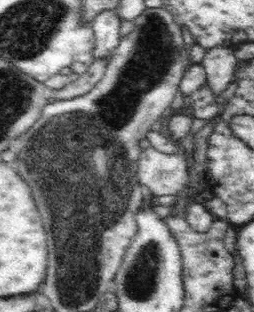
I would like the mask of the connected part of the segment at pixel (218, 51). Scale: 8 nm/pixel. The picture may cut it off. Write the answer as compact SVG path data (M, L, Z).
M215 46L206 51L202 63L205 67L206 81L218 95L227 88L229 82L232 82L233 71L238 59L235 50L224 48L224 46Z

